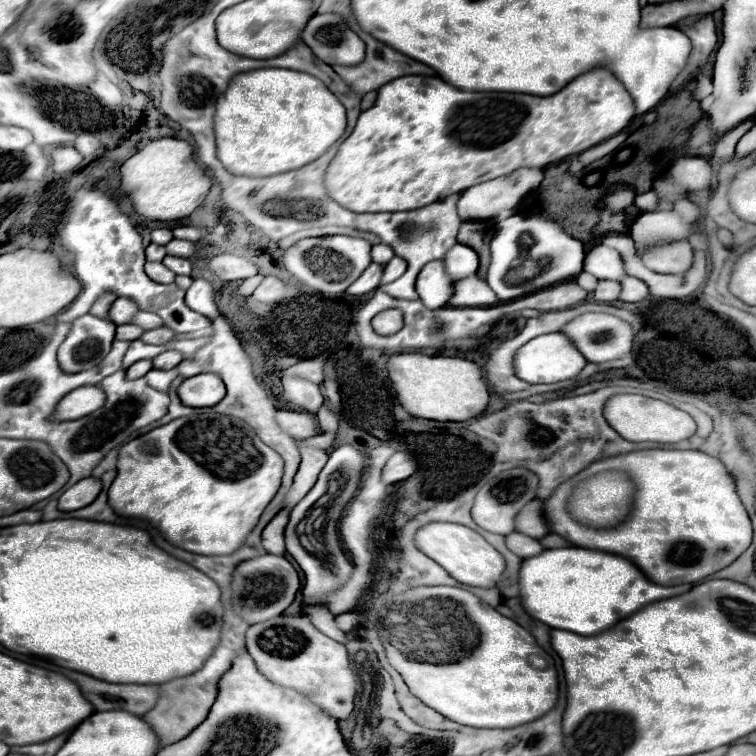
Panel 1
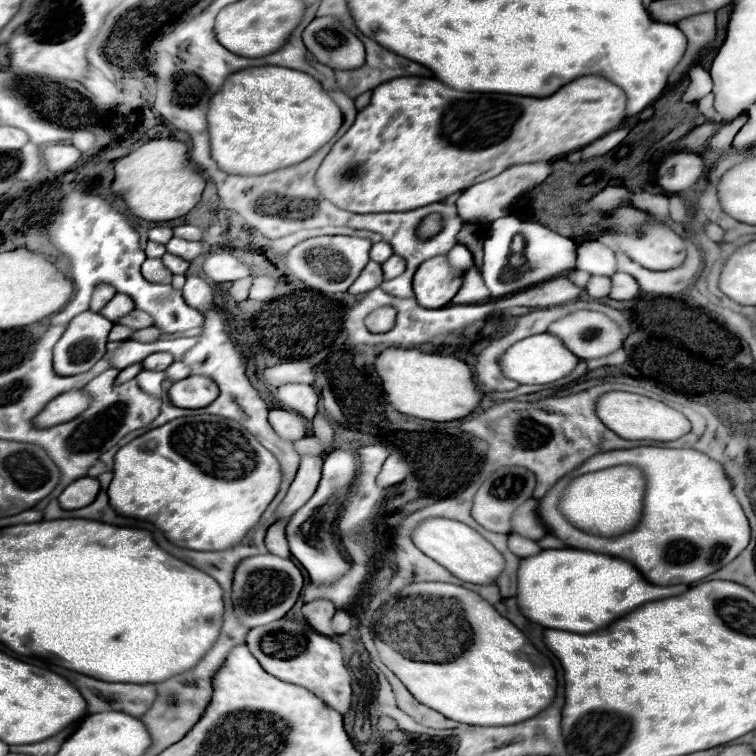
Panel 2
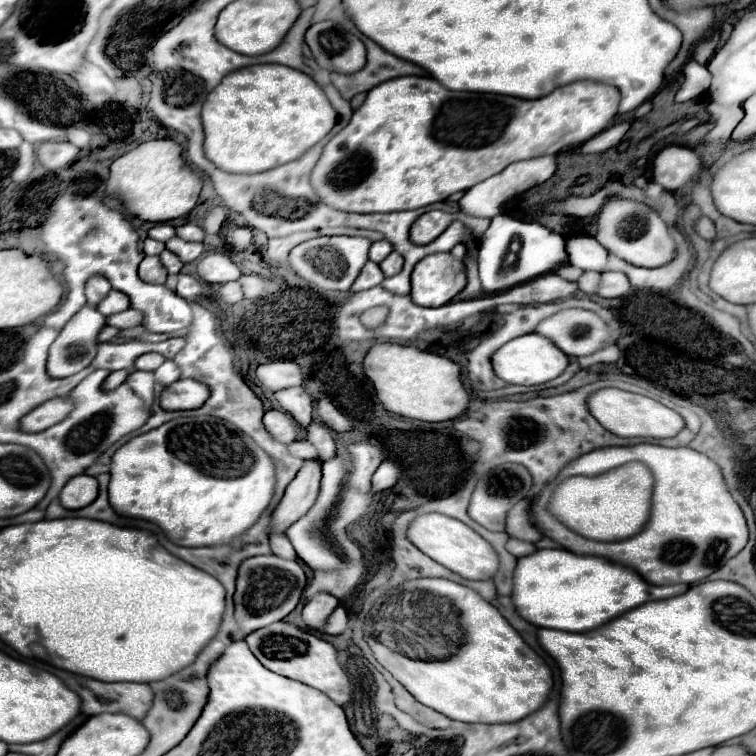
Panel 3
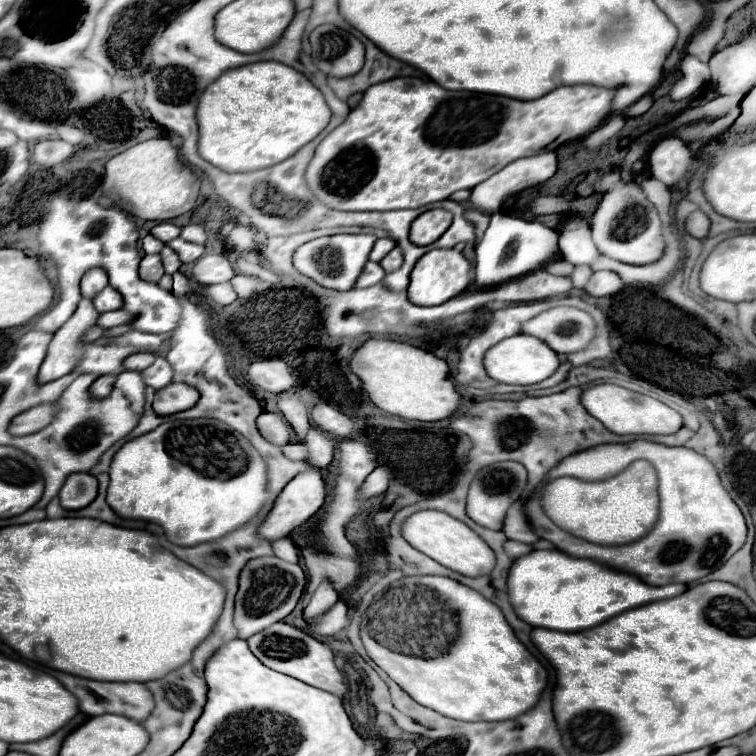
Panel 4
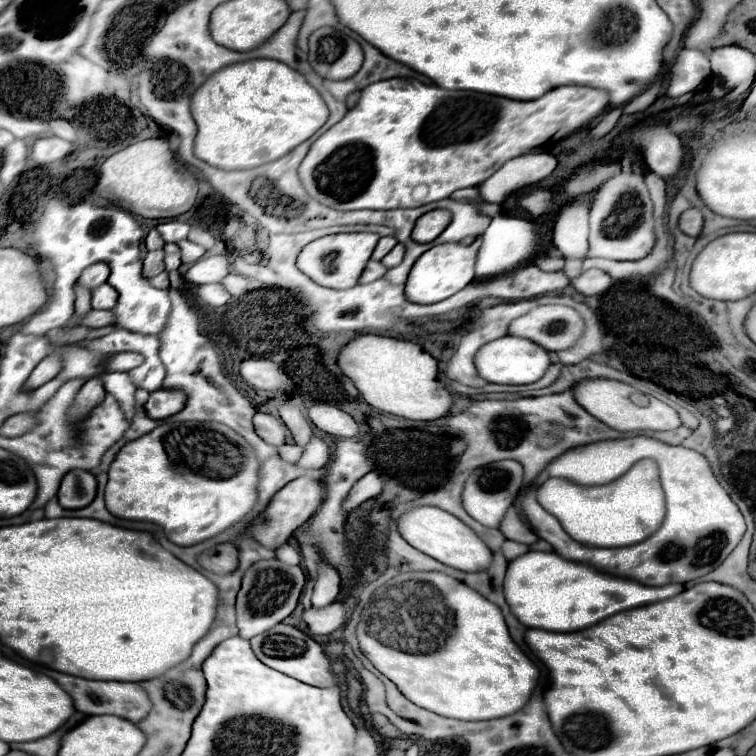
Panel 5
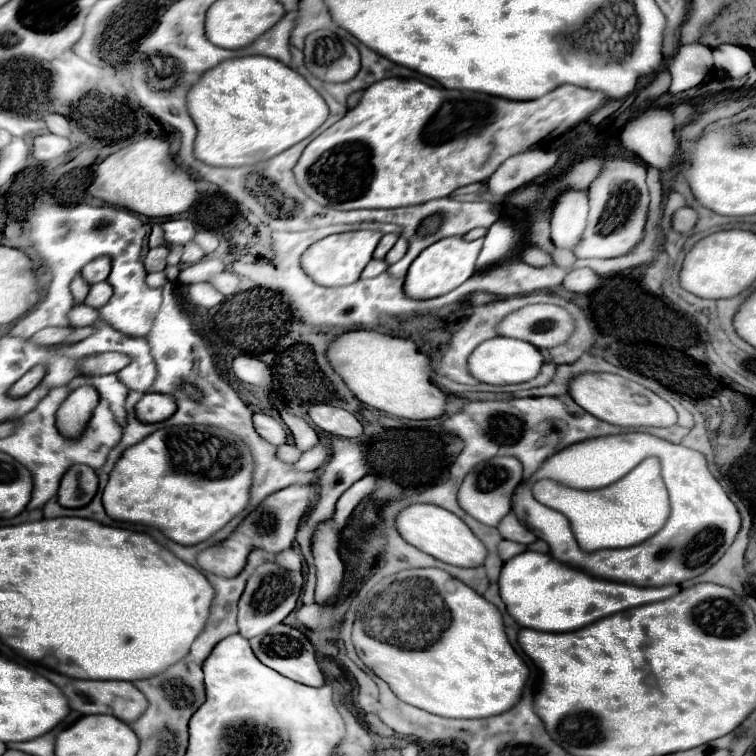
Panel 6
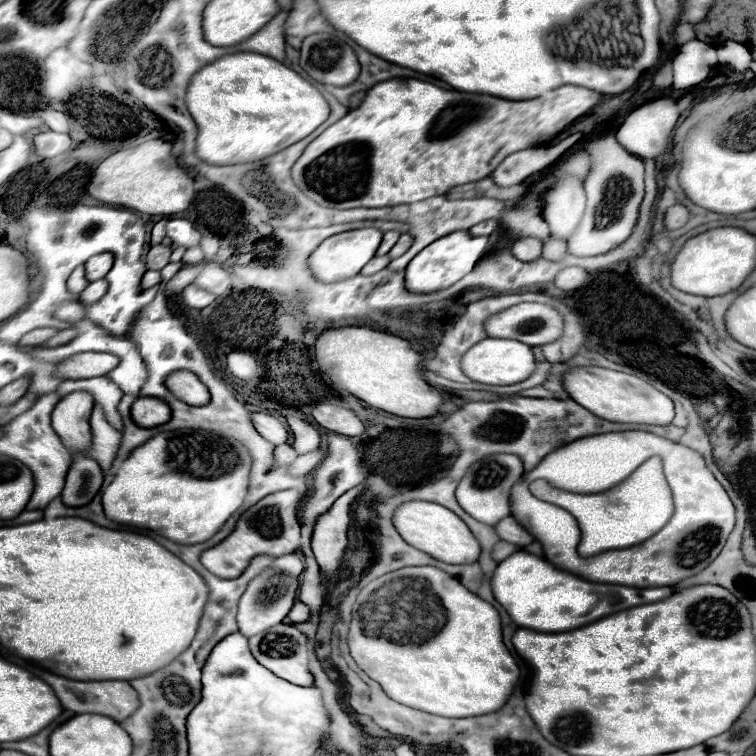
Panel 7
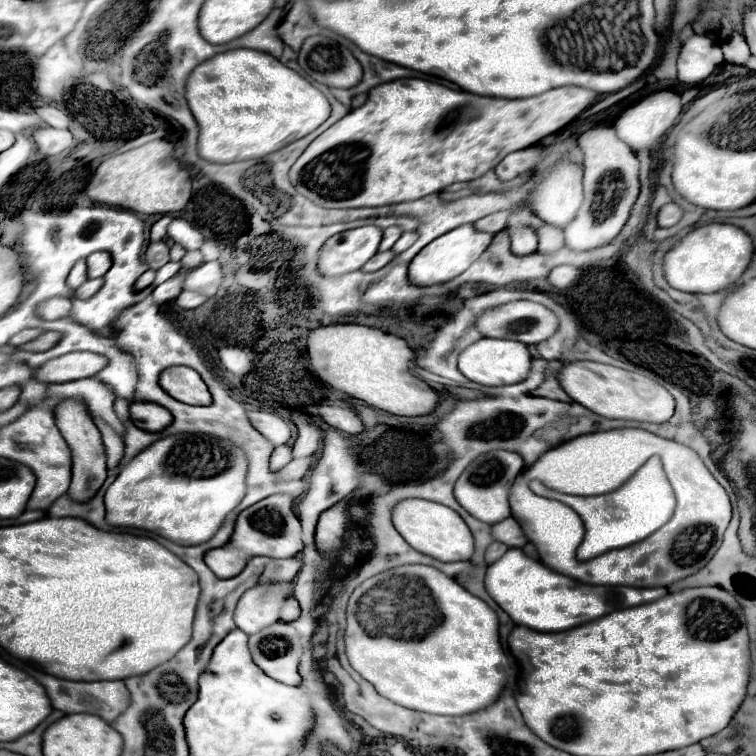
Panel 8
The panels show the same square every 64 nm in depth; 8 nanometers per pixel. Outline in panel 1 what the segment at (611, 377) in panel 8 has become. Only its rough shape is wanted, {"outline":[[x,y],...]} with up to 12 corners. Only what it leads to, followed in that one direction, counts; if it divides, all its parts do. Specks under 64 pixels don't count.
{"outline":[[638,394],[612,396],[604,416],[630,442],[696,434],[688,412]]}

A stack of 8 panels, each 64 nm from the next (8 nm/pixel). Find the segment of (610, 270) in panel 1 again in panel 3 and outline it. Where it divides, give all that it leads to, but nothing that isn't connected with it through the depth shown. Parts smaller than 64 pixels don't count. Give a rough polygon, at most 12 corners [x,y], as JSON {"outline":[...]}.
{"outline":[[592,236],[566,240],[568,262],[606,272],[608,252]]}

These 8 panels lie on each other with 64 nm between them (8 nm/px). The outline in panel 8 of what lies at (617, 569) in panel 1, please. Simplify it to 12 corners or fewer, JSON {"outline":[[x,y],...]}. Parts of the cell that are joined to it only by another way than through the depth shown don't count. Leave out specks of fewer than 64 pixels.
{"outline":[[510,548],[488,594],[538,632],[654,602],[666,588],[578,584]]}

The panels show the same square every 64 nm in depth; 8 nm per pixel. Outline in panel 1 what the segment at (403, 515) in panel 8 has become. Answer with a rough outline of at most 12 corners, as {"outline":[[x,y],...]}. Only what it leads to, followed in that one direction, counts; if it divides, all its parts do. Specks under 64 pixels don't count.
{"outline":[[426,524],[416,546],[460,584],[496,588],[502,556],[478,532]]}

